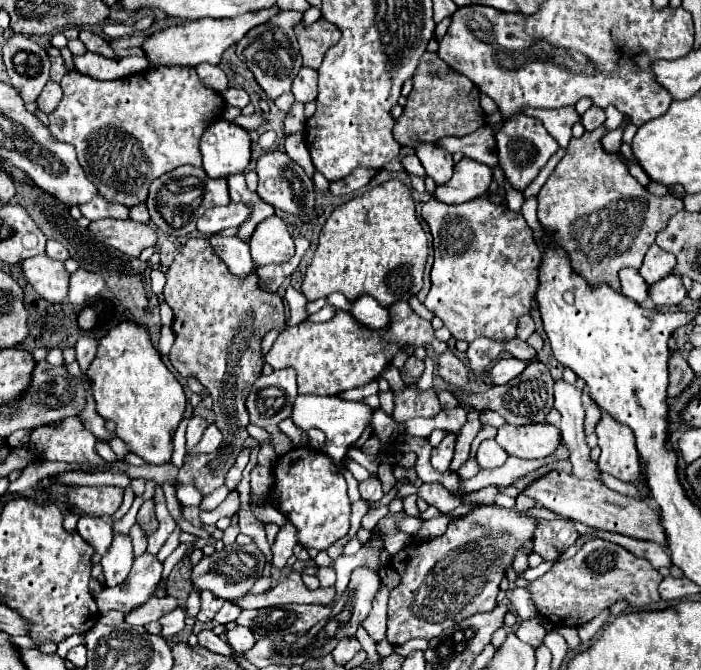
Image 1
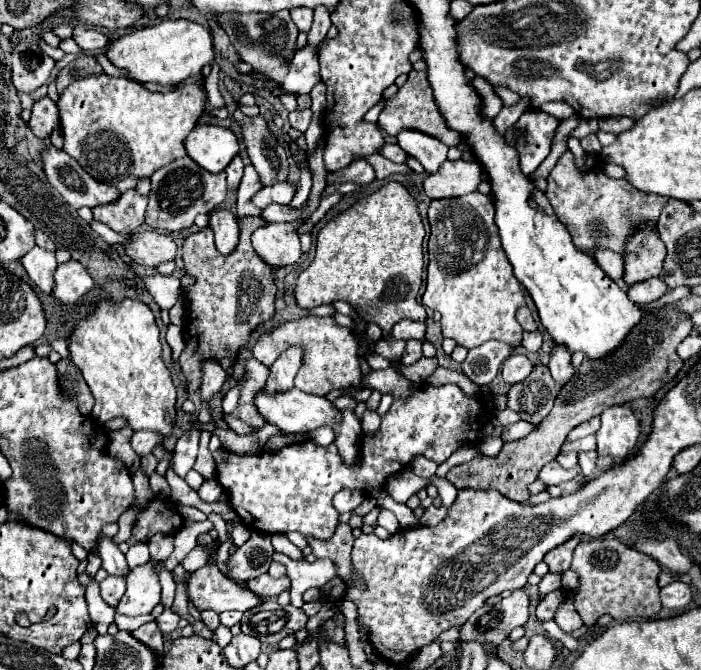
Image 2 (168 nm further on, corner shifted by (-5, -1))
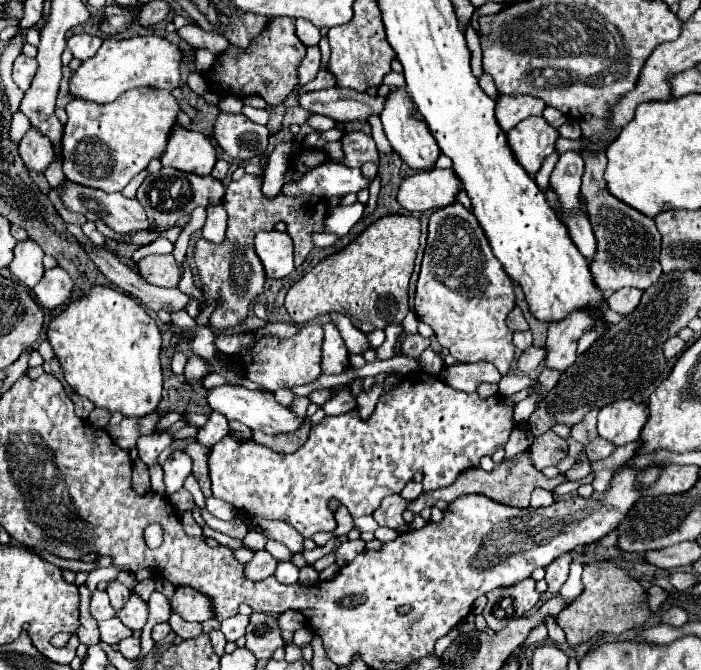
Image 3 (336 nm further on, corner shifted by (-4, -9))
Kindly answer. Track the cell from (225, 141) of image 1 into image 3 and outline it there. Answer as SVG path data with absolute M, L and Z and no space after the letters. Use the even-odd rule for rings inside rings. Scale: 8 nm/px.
M175 128L161 164L199 176L209 176L217 164L217 150L209 136L187 128Z

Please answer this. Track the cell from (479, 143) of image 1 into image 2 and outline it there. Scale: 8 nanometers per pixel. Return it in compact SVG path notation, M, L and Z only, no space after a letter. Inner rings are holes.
M520 98L520 102L518 104L514 104L514 106L504 106L502 110L500 110L500 114L496 116L496 120L494 120L494 126L496 126L496 130L500 132L500 134L504 134L526 110L530 110L532 106L530 106L530 100L528 98Z

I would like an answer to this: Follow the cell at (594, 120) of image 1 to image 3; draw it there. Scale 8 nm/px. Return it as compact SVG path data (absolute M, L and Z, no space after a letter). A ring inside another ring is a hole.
M581 152L581 158L585 160L585 174L583 174L583 186L581 196L587 200L589 220L597 236L599 244L599 260L593 260L591 274L595 276L595 282L599 284L601 292L605 296L611 296L615 290L633 286L639 290L647 290L655 280L661 276L661 264L659 264L659 250L661 250L661 234L653 222L653 218L645 216L643 212L631 208L629 204L617 200L603 178L607 158L605 152Z

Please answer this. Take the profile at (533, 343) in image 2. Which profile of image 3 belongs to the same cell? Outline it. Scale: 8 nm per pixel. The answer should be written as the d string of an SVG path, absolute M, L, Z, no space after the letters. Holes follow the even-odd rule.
M515 332L513 342L515 342L519 352L525 352L527 348L533 346L533 336L531 336L531 332Z

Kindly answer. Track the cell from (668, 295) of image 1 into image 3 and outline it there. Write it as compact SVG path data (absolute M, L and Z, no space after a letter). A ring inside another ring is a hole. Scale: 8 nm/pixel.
M621 288L607 298L607 306L619 314L631 314L639 306L641 296L643 296L643 290Z

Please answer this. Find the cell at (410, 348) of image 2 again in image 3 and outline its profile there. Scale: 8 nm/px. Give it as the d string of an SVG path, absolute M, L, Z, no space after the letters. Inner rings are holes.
M419 334L403 336L403 344L401 344L403 356L407 356L407 358L419 358L425 348L429 348L429 338L423 338Z

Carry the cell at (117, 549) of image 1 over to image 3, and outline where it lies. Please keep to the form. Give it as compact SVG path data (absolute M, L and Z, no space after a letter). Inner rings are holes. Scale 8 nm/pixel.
M95 590L93 598L91 598L91 616L97 618L97 620L109 620L115 614L117 612L115 612L115 608L111 608L109 596L105 592L101 592L101 590Z

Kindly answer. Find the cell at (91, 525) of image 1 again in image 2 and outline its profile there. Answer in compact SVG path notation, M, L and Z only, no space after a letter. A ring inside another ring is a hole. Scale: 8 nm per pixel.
M102 538L98 544L98 552L102 556L102 568L112 576L126 576L130 572L124 554L118 550L118 544L112 538Z

